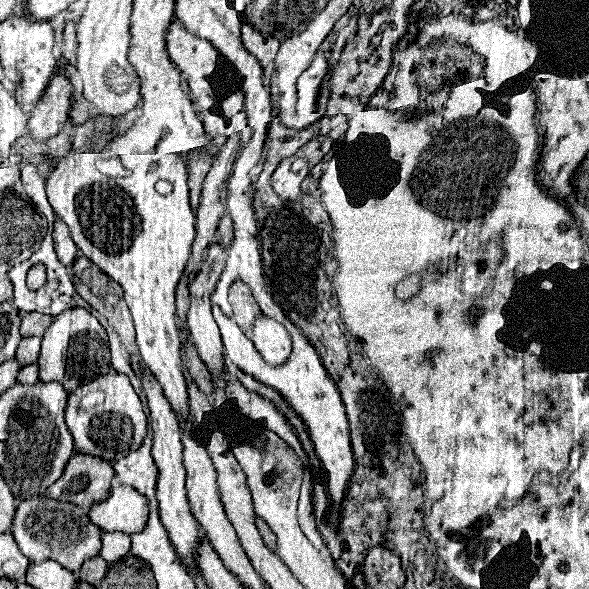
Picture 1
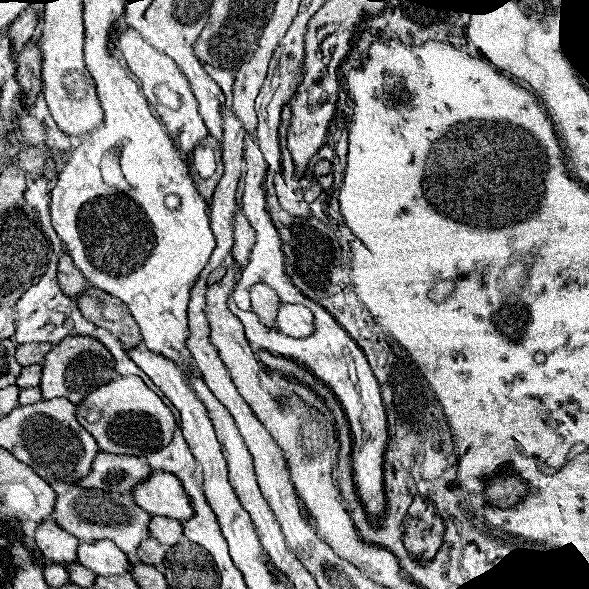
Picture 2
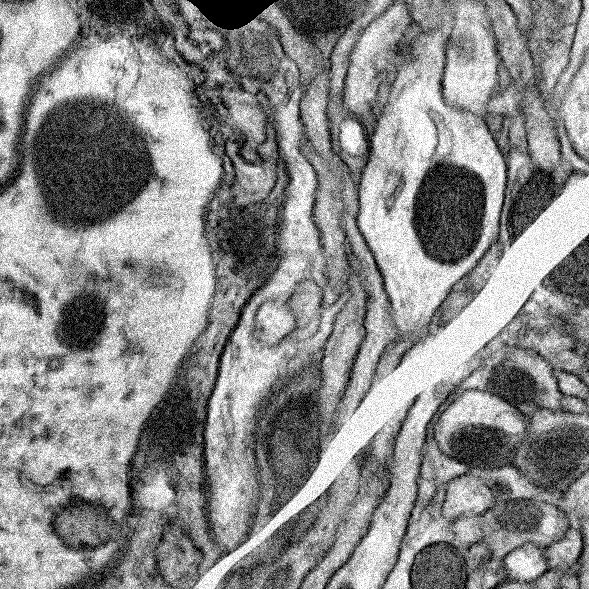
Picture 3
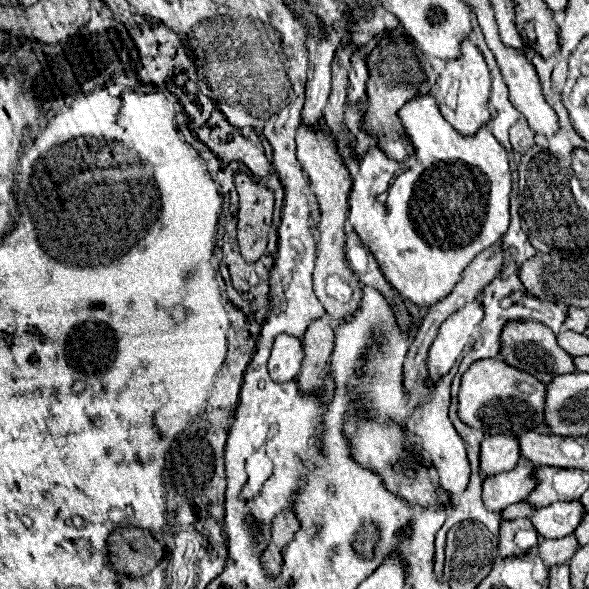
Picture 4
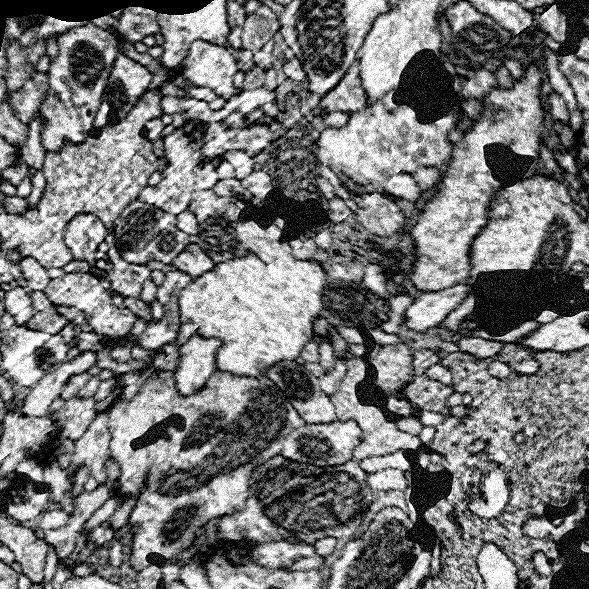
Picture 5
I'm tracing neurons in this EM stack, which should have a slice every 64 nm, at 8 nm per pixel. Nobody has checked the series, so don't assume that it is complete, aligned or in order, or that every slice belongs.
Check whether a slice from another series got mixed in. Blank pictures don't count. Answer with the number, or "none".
5

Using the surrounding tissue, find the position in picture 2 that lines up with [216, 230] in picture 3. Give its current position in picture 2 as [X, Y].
[342, 249]

